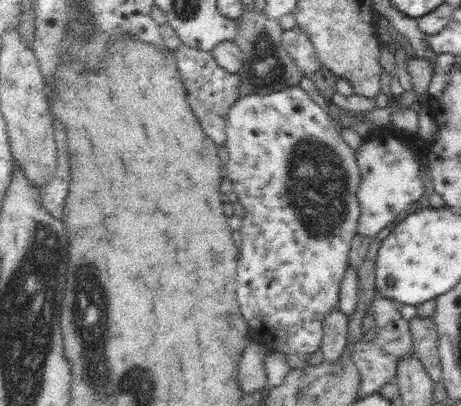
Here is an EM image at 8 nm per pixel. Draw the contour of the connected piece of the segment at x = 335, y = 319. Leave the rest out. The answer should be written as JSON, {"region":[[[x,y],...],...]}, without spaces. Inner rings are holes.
{"region":[[[328,311],[322,324],[323,338],[321,341],[322,356],[325,361],[335,363],[347,346],[349,318],[342,311]]]}

